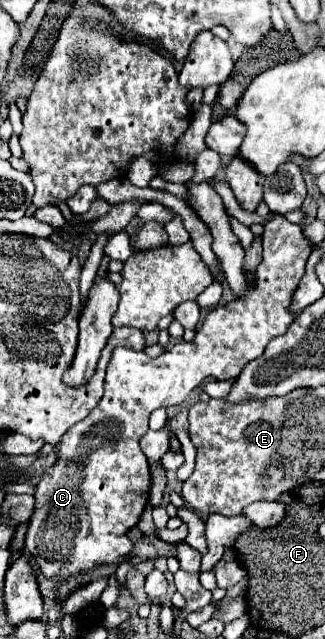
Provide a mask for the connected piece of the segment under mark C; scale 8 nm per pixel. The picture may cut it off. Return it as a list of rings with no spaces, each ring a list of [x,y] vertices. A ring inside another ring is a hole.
[[[276,216],[264,226],[264,258],[256,268],[256,288],[246,294],[246,298],[234,300],[226,306],[214,308],[202,328],[196,332],[192,342],[178,342],[172,350],[166,350],[158,358],[148,358],[144,352],[134,352],[118,346],[108,362],[104,396],[98,406],[86,416],[82,422],[74,424],[62,438],[60,450],[54,466],[50,466],[42,480],[36,486],[36,506],[28,520],[26,544],[24,548],[30,552],[40,570],[52,580],[64,580],[80,570],[90,570],[98,564],[116,564],[130,550],[132,540],[126,536],[130,528],[134,528],[144,512],[150,490],[150,468],[148,458],[140,448],[140,438],[148,432],[148,418],[156,408],[180,404],[192,390],[196,390],[206,378],[226,380],[236,378],[244,366],[262,356],[268,342],[276,336],[282,336],[292,324],[294,316],[290,314],[292,294],[304,276],[306,260],[308,260],[308,244],[304,240],[302,228],[298,224],[288,222],[284,216]]]

